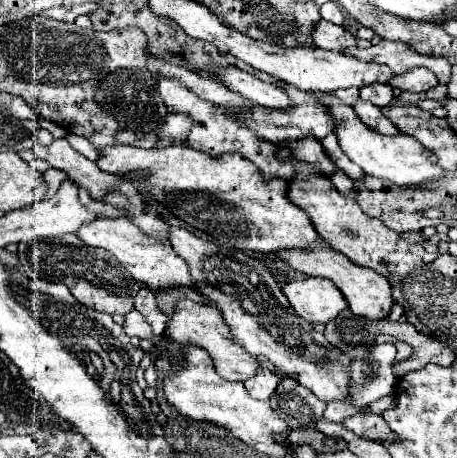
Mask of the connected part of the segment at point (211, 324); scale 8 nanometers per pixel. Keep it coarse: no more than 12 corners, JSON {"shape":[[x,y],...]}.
{"shape":[[178,302],[166,332],[204,348],[224,380],[250,378],[260,360],[214,304]]}

